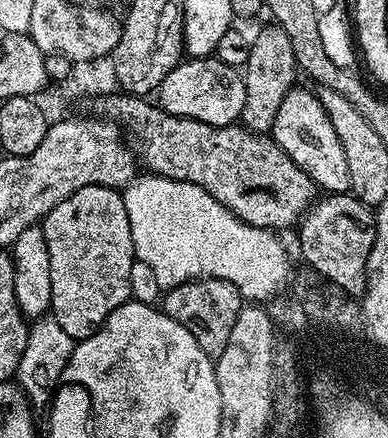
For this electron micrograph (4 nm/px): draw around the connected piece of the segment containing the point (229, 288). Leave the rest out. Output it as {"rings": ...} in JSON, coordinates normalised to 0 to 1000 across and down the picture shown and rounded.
{"rings":[[[528,630],[521,639],[482,639],[430,660],[418,676],[418,708],[448,726],[448,735],[479,744],[479,753],[500,763],[500,781],[510,781],[526,806],[549,817],[582,799],[582,781],[593,781],[593,760],[603,756],[603,735],[621,701],[619,664],[593,644],[549,630]]]}

